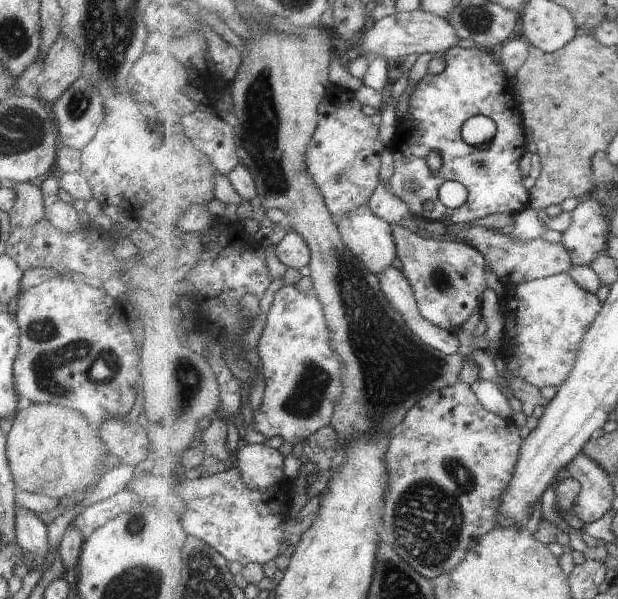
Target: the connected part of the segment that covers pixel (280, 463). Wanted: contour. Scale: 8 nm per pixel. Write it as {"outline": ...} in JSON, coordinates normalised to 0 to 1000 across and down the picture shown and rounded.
{"outline":[[[400,741],[382,756],[383,775],[392,795],[416,816],[437,815],[458,798],[461,763],[450,748],[426,741]]]}

